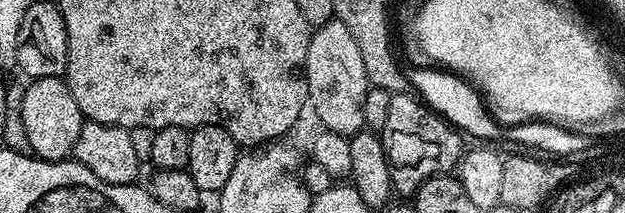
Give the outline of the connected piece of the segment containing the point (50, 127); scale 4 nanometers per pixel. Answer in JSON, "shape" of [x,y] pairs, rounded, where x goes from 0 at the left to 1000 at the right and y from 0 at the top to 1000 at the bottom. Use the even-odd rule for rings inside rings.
{"shape":[[[59,362],[37,404],[35,563],[48,653],[51,718],[69,756],[99,756],[117,732],[125,634],[136,549],[112,446],[112,408],[102,362]]]}

